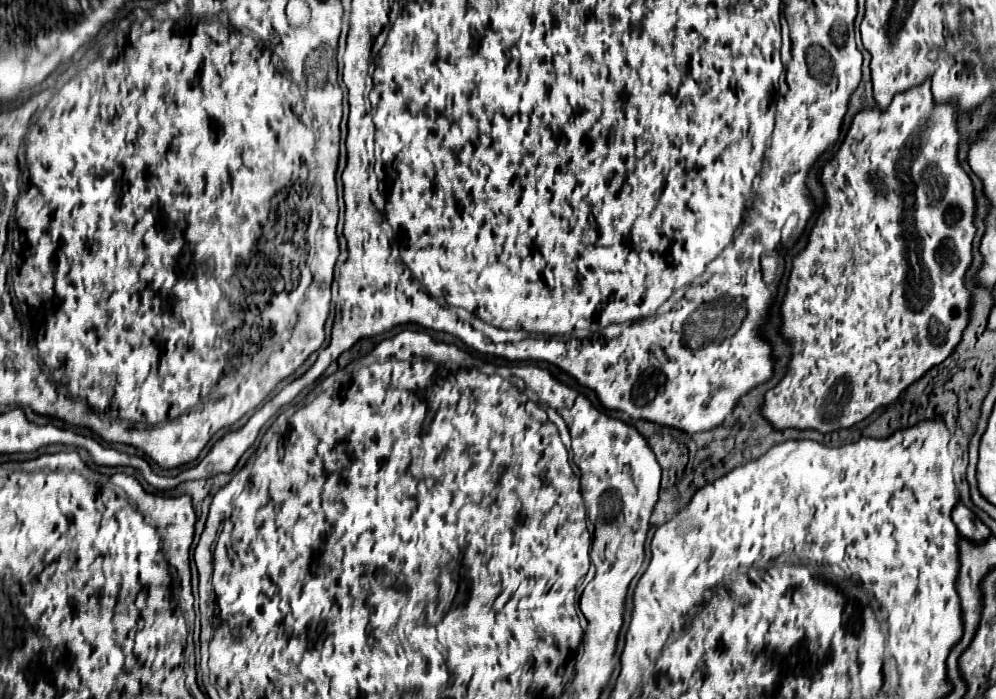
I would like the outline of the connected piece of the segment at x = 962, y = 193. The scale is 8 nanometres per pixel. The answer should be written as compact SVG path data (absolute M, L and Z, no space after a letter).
M930 81L896 95L886 111L878 107L862 109L854 115L850 129L836 151L836 155L822 167L821 182L825 191L825 205L816 224L809 233L808 243L804 251L800 251L792 259L792 271L786 285L786 295L780 307L782 327L780 335L792 349L792 361L788 363L786 375L778 381L776 387L764 393L764 403L760 407L762 417L776 429L814 429L820 433L832 433L836 429L848 429L864 419L868 419L876 409L892 405L902 391L906 391L914 381L918 381L926 371L940 365L948 359L954 349L962 341L962 333L970 323L970 305L972 295L966 289L964 275L972 265L972 239L976 235L974 213L974 185L968 173L958 163L958 141L960 133L956 127L954 107L950 103L936 103L930 93Z

